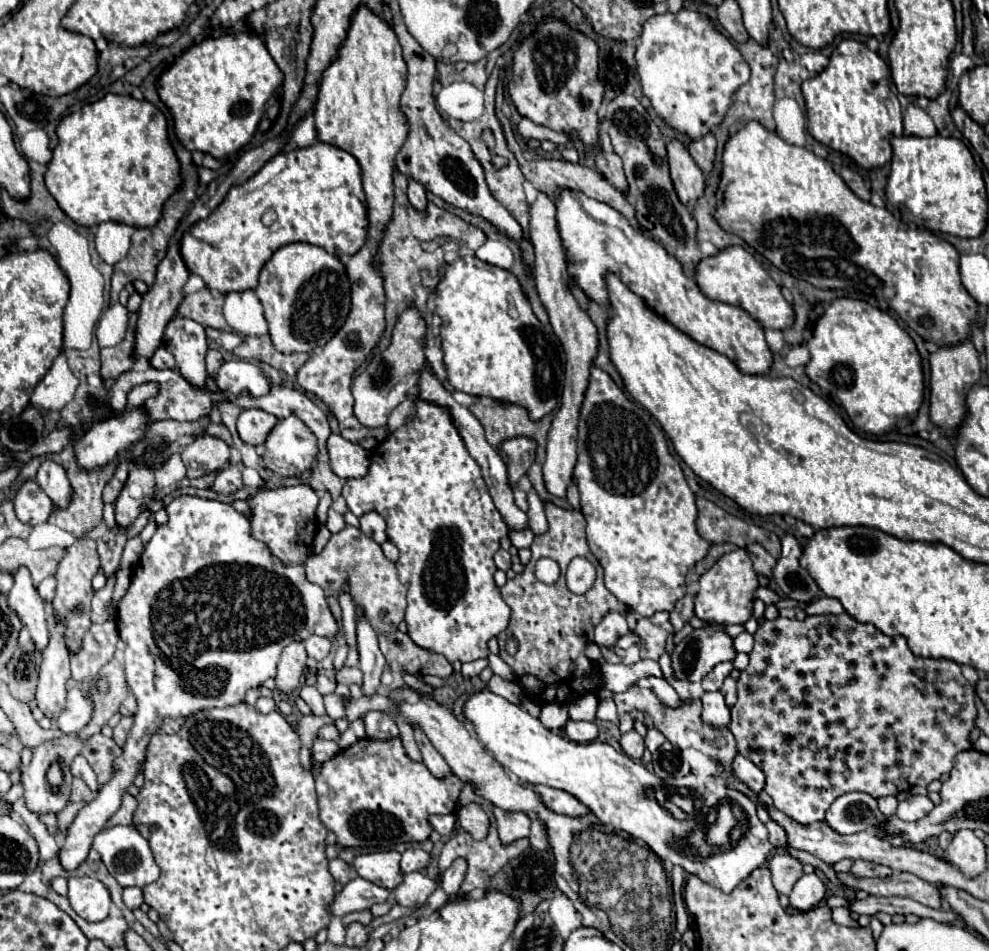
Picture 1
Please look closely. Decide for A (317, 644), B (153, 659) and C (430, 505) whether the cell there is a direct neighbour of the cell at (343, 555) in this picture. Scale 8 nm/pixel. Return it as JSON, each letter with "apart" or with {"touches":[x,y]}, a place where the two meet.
{"A":"apart","B":{"touches":[313,582]},"C":{"touches":[406,588]}}

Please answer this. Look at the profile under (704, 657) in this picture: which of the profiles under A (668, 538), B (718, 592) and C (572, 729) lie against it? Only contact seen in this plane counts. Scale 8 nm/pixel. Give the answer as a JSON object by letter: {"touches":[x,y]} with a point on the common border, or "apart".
{"A":"apart","B":{"touches":[715,622]},"C":"apart"}

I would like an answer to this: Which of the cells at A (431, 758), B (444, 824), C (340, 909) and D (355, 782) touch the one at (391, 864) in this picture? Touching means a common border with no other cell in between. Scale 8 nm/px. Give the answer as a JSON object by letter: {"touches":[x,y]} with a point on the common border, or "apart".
{"A":"apart","B":"apart","C":{"touches":[372,882]},"D":{"touches":[381,850]}}

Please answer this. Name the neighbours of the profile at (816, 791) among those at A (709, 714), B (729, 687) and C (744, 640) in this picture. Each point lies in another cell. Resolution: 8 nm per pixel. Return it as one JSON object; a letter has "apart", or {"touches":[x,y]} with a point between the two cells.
{"A":{"touches":[730,717]},"B":{"touches":[736,693]},"C":{"touches":[753,644]}}

